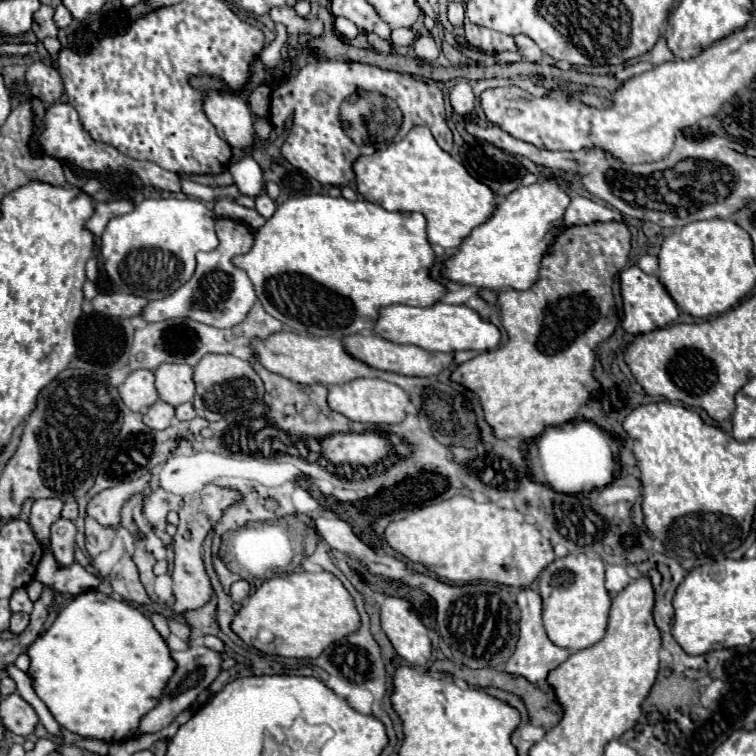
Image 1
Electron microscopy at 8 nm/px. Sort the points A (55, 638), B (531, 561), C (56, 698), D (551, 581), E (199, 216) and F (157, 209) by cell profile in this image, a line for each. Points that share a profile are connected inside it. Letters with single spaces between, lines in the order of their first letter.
A C
B
D
E F

